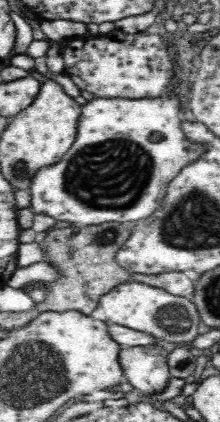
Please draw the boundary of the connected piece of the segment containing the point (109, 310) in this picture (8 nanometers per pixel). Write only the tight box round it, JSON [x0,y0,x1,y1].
[91,281,198,345]

